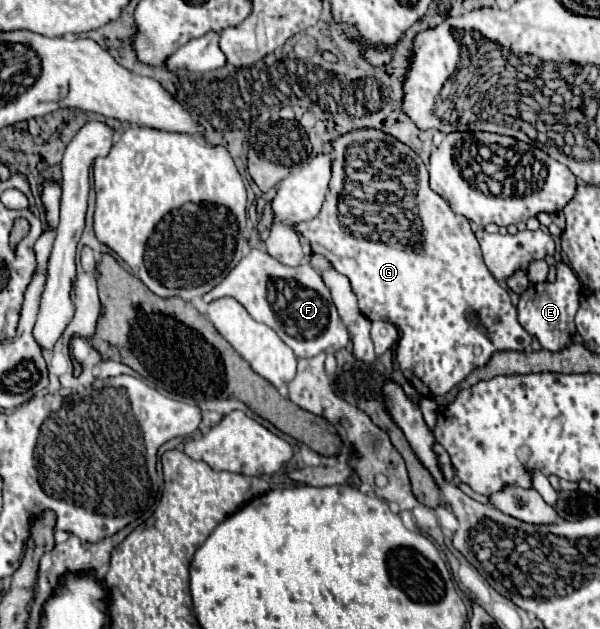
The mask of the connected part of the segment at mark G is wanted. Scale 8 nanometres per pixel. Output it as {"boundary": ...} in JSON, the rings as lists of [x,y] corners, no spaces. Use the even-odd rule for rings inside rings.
{"boundary":[[[355,130],[355,132],[349,132],[349,136],[345,136],[341,140],[337,138],[333,144],[335,144],[337,154],[333,160],[333,178],[331,178],[331,188],[327,192],[325,204],[323,204],[321,212],[311,222],[295,224],[295,230],[307,242],[311,242],[313,250],[327,256],[327,260],[333,264],[333,268],[337,272],[345,274],[351,280],[353,292],[357,294],[357,300],[359,300],[359,310],[369,320],[381,318],[381,320],[389,320],[391,324],[397,326],[397,330],[399,330],[397,362],[399,362],[405,378],[417,388],[417,392],[421,396],[431,396],[431,398],[441,396],[441,394],[449,392],[455,384],[459,384],[471,370],[475,370],[477,366],[483,366],[495,350],[529,350],[529,344],[531,344],[529,332],[519,324],[517,310],[511,304],[507,290],[487,270],[481,250],[479,250],[479,242],[473,236],[473,230],[469,226],[469,220],[465,216],[457,216],[451,210],[451,206],[429,188],[429,172],[427,172],[427,166],[423,164],[423,160],[411,148],[407,148],[403,142],[383,134],[379,130]]]}

